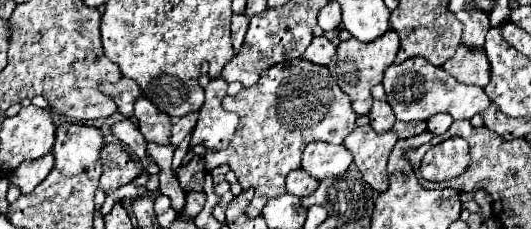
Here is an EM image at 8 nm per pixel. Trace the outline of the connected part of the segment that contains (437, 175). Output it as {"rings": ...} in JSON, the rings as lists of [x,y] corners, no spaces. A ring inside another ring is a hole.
{"rings":[[[453,136],[437,146],[433,146],[423,162],[421,162],[421,174],[425,180],[433,182],[445,182],[451,178],[461,176],[469,168],[471,156],[469,156],[469,144],[461,136]]]}

